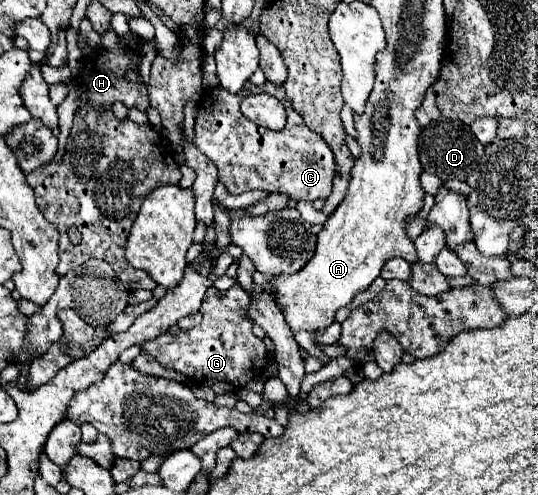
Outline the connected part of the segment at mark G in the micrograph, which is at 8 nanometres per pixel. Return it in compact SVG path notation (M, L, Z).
M235 284L233 288L219 292L211 286L205 292L201 304L203 322L191 330L181 330L177 336L163 334L159 340L143 344L143 352L153 356L163 368L175 370L195 384L207 384L217 396L233 394L243 384L257 378L267 366L267 350L263 340L253 334L253 320L249 316L249 296Z

